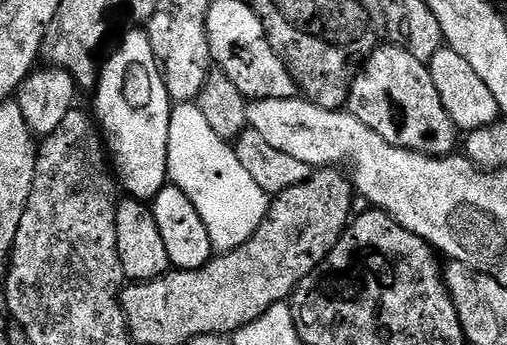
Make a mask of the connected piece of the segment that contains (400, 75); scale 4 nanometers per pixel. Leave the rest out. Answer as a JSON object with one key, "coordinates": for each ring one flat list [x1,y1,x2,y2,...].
{"coordinates":[[383,43,373,50,351,84,346,108,391,145,426,157,449,157,456,152,457,130,433,87,430,68,400,45]]}

